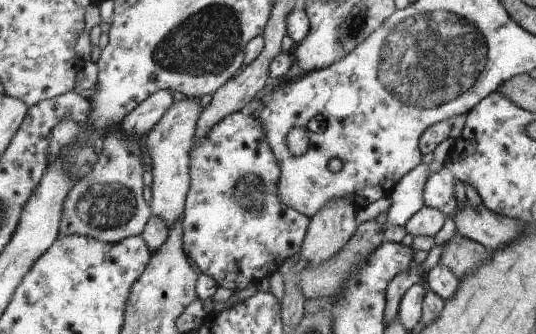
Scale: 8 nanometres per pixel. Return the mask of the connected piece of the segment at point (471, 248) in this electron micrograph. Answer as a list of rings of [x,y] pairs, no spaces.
[[[456,231],[443,245],[442,264],[448,265],[461,279],[472,272],[480,263],[491,257],[492,250],[481,242],[472,240]]]

